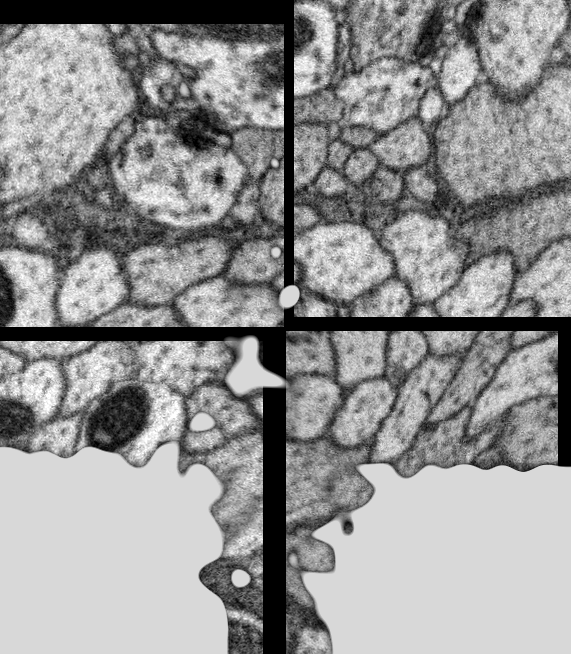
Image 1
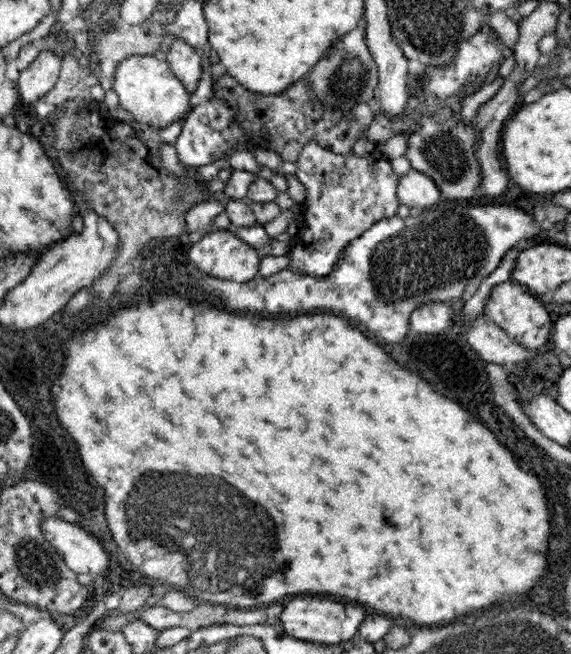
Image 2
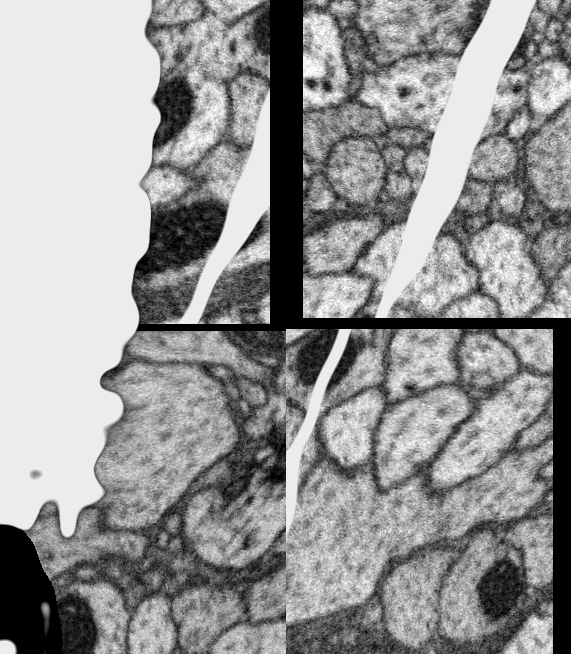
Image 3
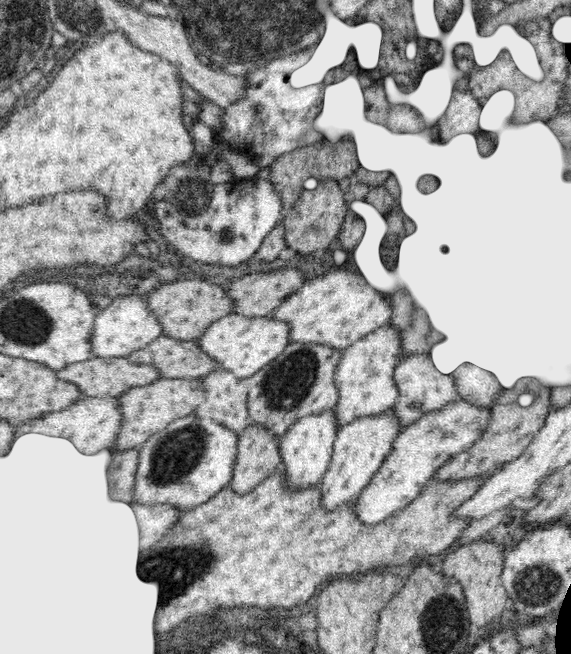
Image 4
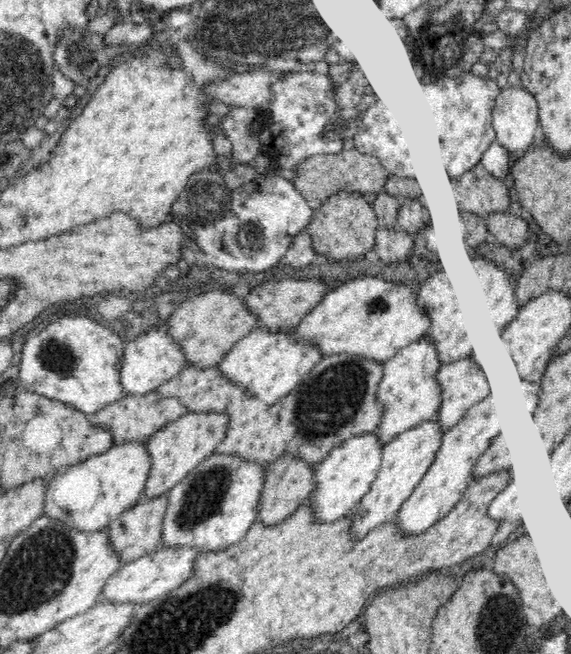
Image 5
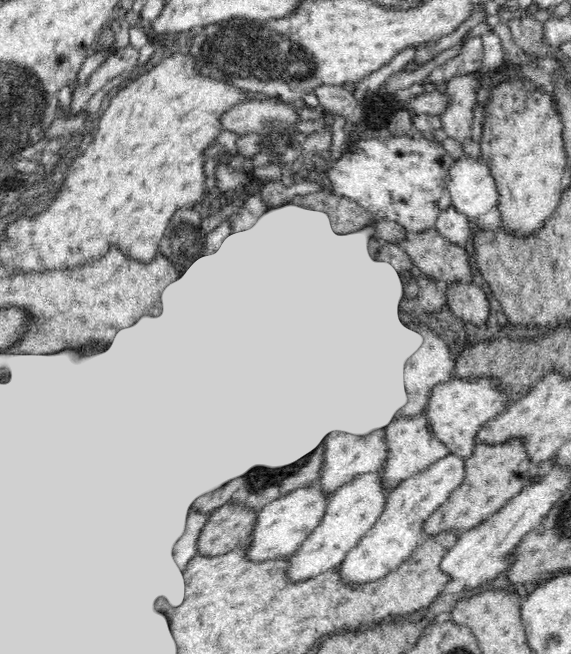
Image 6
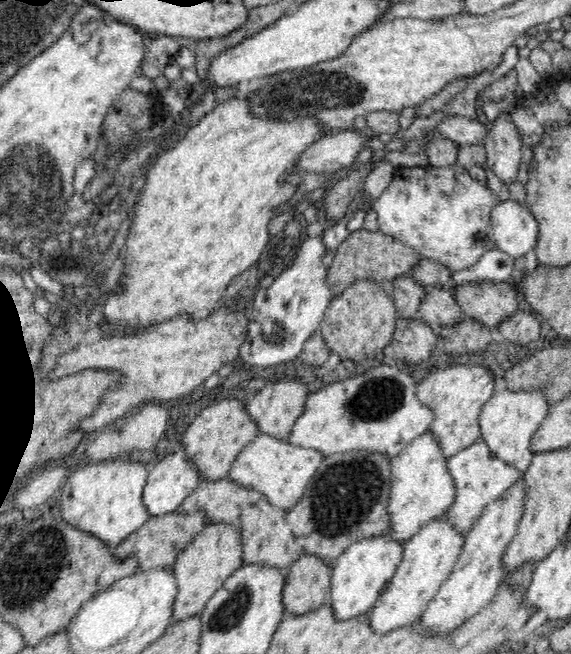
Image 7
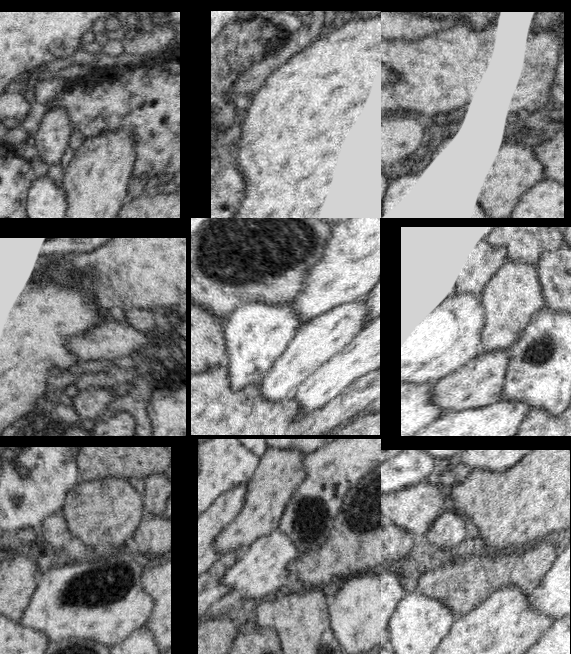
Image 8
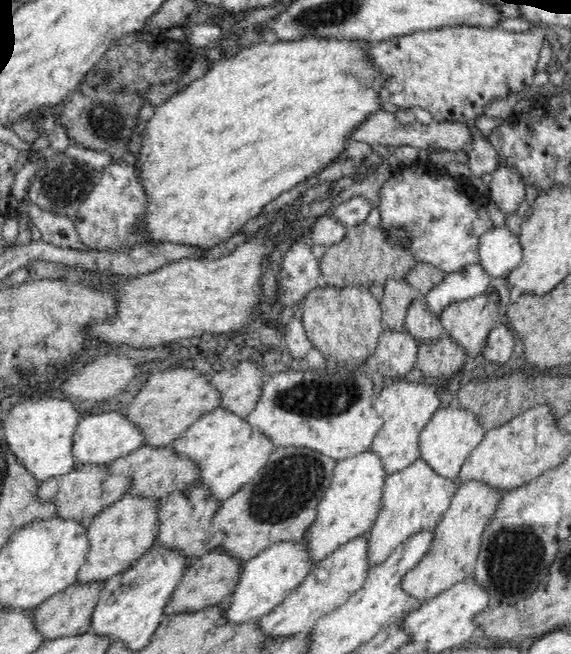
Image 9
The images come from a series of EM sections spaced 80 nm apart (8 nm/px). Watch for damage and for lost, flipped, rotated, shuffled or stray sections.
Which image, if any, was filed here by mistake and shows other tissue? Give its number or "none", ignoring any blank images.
2

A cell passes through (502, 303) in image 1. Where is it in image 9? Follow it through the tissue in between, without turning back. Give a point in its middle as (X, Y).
(451, 437)

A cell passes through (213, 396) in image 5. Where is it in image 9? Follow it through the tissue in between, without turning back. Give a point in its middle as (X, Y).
(158, 472)

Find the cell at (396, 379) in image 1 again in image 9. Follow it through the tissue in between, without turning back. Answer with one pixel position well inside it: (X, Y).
(415, 498)

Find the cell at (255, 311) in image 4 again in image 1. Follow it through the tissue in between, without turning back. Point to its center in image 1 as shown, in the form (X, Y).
(260, 260)

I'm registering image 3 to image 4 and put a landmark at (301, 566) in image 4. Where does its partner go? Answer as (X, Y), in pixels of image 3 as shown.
(362, 570)

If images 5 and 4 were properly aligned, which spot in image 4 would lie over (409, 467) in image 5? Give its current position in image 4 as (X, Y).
(353, 465)

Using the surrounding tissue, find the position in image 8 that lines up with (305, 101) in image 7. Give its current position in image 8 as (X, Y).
(53, 285)

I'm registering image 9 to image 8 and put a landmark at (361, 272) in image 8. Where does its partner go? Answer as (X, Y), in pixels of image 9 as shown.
(369, 500)

